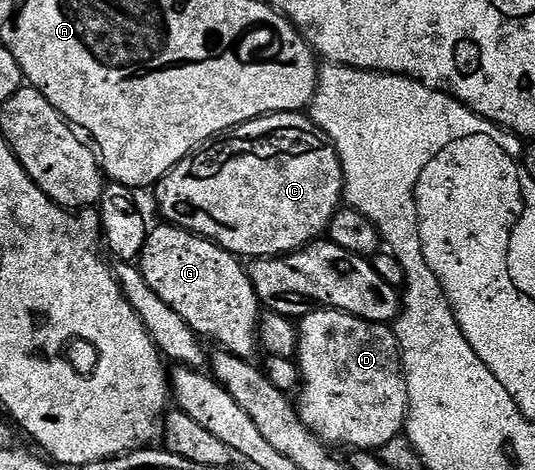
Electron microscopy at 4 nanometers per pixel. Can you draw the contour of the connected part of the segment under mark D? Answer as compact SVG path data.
M316 310L305 313L303 318L304 320L302 324L300 322L298 330L299 339L296 353L296 363L302 383L300 388L302 401L297 402L296 409L298 411L298 419L301 420L302 425L304 425L311 434L317 436L323 444L327 446L343 444L344 447L350 448L349 450L381 450L388 442L399 439L406 422L406 378L402 374L402 352L398 349L397 335L385 324L363 323L357 316L348 315L344 312L333 311L330 313L326 310Z

